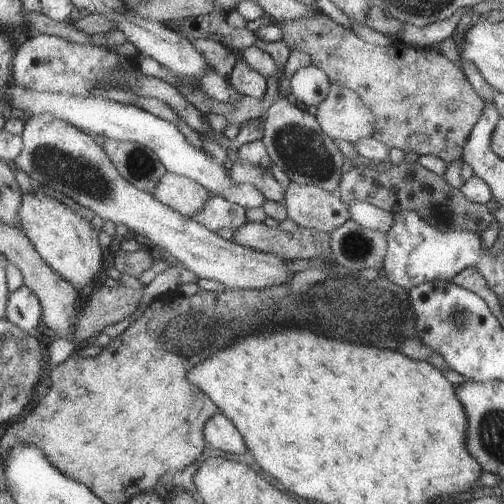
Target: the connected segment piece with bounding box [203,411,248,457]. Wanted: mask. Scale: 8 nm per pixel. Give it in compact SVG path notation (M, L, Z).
M221 411L206 420L203 426L203 440L211 448L220 450L229 457L248 452L243 438L239 436L233 424L221 414Z

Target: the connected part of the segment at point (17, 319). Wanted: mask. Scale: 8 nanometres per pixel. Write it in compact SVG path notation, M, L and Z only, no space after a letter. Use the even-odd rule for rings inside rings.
M27 285L12 292L8 300L7 319L29 334L37 332L44 319L42 302L37 293Z

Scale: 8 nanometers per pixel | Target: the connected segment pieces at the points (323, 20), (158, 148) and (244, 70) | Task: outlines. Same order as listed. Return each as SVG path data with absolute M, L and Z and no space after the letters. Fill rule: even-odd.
M314 11L307 18L277 22L269 18L271 24L276 24L283 32L283 42L289 50L299 50L310 57L311 65L320 68L326 75L330 84L341 84L359 96L359 100L373 112L373 132L371 138L381 142L388 148L397 148L404 154L413 152L418 157L432 155L441 158L445 164L455 162L462 155L466 138L471 132L471 127L477 122L485 98L477 93L466 79L459 66L455 66L445 56L434 49L422 49L401 46L383 46L367 43L357 37L350 28L344 28L335 23L329 16Z
M11 84L8 100L14 108L18 108L21 112L28 112L29 116L49 112L57 118L63 118L63 120L75 124L77 128L87 131L89 135L103 136L104 139L111 138L111 140L119 140L119 142L138 142L155 153L166 172L187 177L203 186L209 194L227 199L227 202L232 202L241 208L257 208L265 200L263 194L252 184L230 182L227 169L223 164L219 164L210 153L205 152L202 148L196 149L187 143L183 134L173 123L151 115L133 104L125 105L91 95L82 97L71 93L27 90L27 88L15 84Z
M239 53L232 55L231 71L226 79L239 95L245 95L255 100L261 100L265 94L268 81L257 72L253 72L248 64L245 64Z

